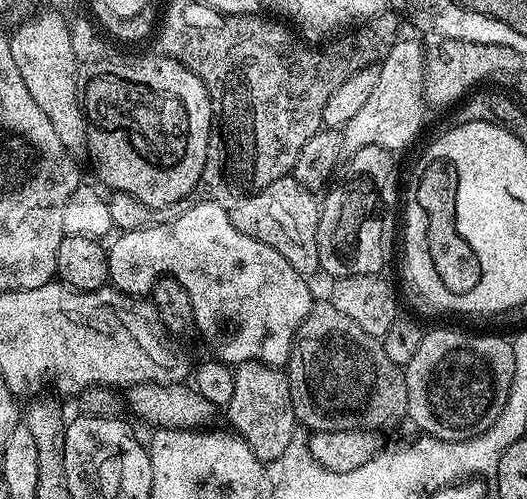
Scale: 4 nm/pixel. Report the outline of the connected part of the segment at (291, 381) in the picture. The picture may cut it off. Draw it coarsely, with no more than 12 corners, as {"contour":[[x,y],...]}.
{"contour":[[330,300],[285,367],[296,419],[375,430],[407,418],[404,367]]}

